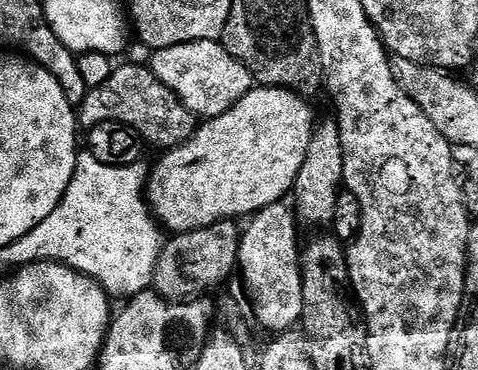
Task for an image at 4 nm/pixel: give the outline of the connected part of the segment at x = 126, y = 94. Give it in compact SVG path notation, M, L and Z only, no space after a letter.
M147 64L113 68L110 79L89 89L84 102L78 106L78 125L81 130L87 131L102 123L115 121L133 129L145 146L152 148L153 145L159 151L178 148L189 141L198 128L196 114L190 112L176 97L176 93L152 74Z

